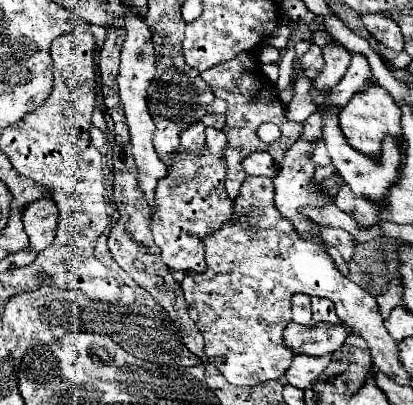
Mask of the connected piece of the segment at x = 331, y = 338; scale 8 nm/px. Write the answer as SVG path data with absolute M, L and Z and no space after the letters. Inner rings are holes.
M291 321L287 325L287 333L283 333L293 353L307 353L307 355L333 353L335 349L339 349L339 345L343 345L347 335L349 335L347 325L343 323L331 325L327 321L319 321L315 327L297 325Z

